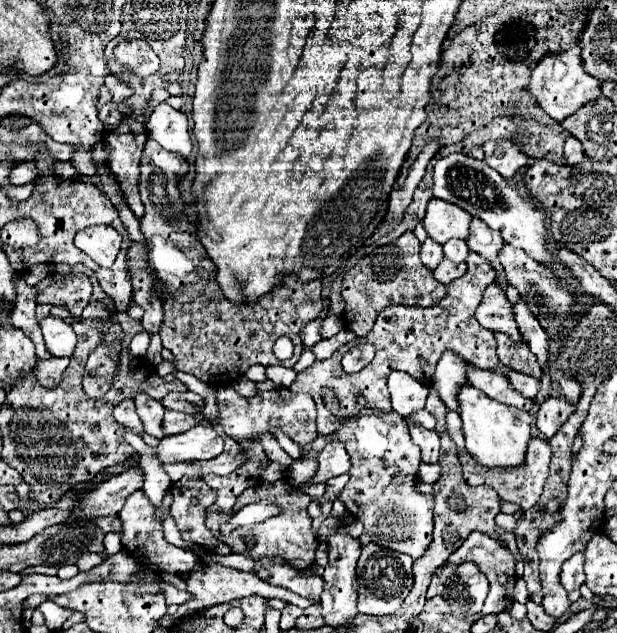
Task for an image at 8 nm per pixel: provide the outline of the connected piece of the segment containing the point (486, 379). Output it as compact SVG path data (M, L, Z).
M469 364L467 366L467 378L469 378L471 386L479 388L489 398L493 398L501 404L509 404L509 406L515 406L515 408L521 408L521 410L527 410L527 412L533 408L533 400L521 396L501 372L479 370L479 368L473 368Z

